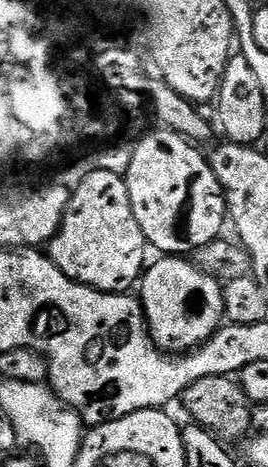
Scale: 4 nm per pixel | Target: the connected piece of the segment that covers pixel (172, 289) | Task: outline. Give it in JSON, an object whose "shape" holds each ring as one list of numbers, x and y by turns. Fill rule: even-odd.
{"shape":[[166,255,149,266,140,278,140,300,142,312,146,315,146,323,150,327,150,338,154,344,167,355,182,355,187,351,193,351,202,344,209,341,218,332,224,321,225,295,223,293,223,282,198,269,193,260,182,255]]}

